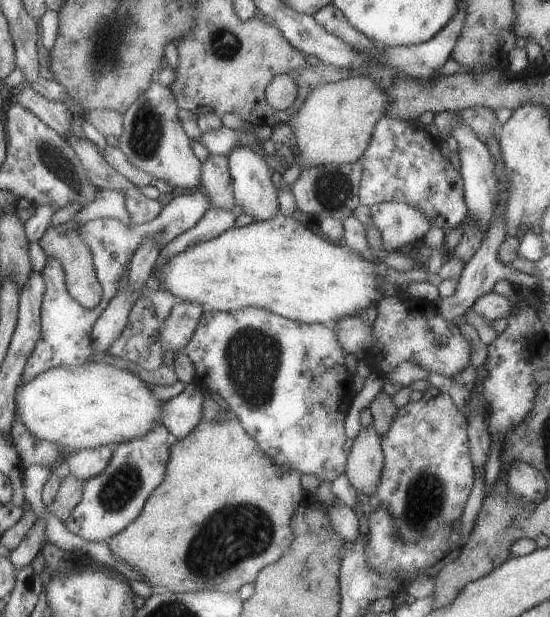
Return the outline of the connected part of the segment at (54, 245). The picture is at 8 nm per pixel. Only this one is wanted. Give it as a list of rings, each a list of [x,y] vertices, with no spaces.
[[[69,220],[60,226],[49,226],[40,238],[39,246],[46,256],[58,258],[65,273],[65,287],[70,297],[73,297],[82,307],[92,309],[99,302],[101,287],[95,276],[89,248],[82,243],[81,235],[77,233],[77,227],[80,225],[82,223]]]

